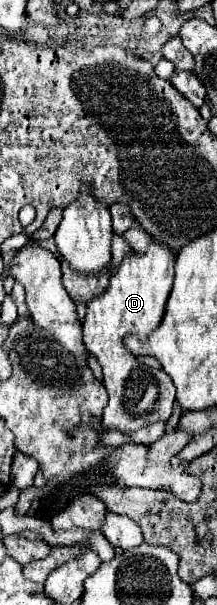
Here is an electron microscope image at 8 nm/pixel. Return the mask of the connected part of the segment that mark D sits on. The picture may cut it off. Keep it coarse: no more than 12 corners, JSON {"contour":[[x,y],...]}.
{"contour":[[130,254],[86,306],[102,426],[166,422],[174,384],[124,346],[162,322],[174,254]]}

